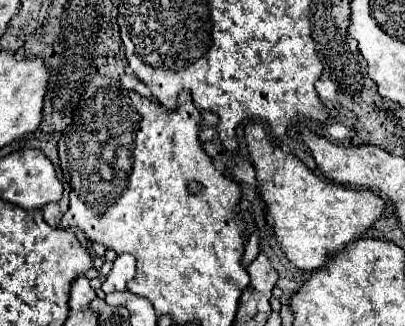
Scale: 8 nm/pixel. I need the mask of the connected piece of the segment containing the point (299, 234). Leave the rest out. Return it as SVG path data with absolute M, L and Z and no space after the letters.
M251 121L245 125L245 141L255 167L259 195L273 219L275 239L297 269L315 271L323 267L333 253L359 239L383 215L385 201L379 195L367 189L345 189L343 185L321 181L299 159L289 161L267 139L261 123Z

